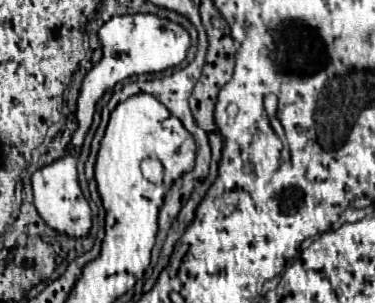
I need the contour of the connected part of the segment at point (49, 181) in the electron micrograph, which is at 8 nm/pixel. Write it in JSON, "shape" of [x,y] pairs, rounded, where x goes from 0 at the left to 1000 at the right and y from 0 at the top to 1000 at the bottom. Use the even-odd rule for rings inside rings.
{"shape":[[[155,525],[144,538],[104,558],[83,584],[88,637],[93,637],[93,683],[104,716],[163,776],[184,782],[232,782],[243,756],[243,683],[227,663],[208,597],[205,528]]]}

